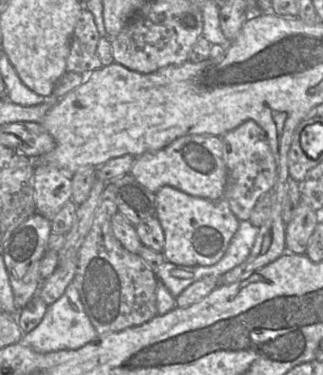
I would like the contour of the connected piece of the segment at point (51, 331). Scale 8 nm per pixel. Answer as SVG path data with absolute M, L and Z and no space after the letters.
M71 282L64 294L49 305L41 323L23 335L20 343L36 352L48 353L59 350L74 350L85 346L98 336L98 332L87 316L76 283Z

